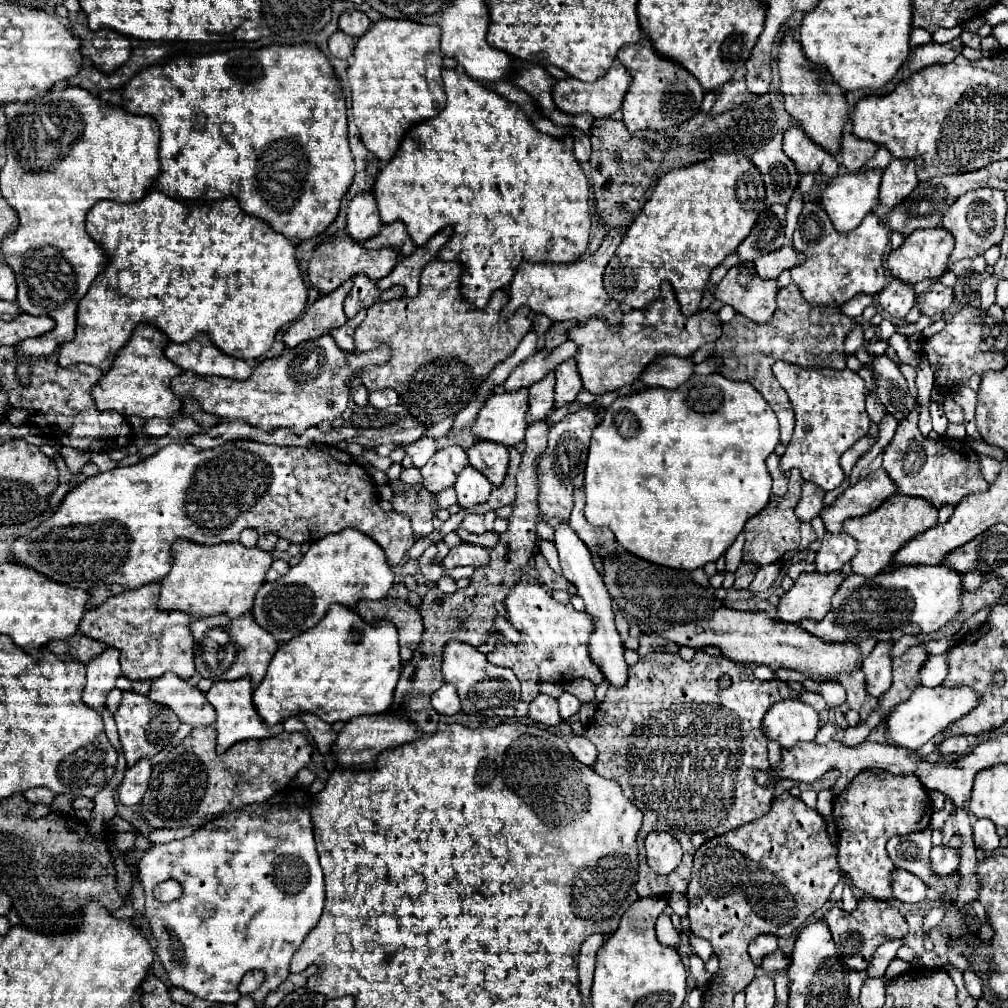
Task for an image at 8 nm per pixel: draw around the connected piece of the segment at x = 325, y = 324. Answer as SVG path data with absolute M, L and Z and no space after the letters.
M347 280L331 294L325 294L317 302L313 302L305 310L305 314L287 328L283 342L289 348L295 348L299 342L305 342L309 338L319 338L323 334L329 334L333 328L343 326L347 322L347 316L343 312L343 300L349 294L351 284L353 282Z

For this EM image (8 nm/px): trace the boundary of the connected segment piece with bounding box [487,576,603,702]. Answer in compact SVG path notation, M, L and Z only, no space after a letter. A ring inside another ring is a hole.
M523 576L505 600L509 622L521 632L517 644L497 640L497 648L487 654L489 662L507 666L521 682L521 700L531 702L537 696L539 682L567 682L575 678L589 678L601 684L601 670L589 656L589 636L593 634L593 618L587 612L575 610L571 604L559 604L551 592L535 578Z

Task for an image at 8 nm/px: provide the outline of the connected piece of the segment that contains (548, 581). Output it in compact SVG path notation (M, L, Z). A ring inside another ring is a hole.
M540 552L535 555L535 567L539 572L541 580L543 580L543 584L545 584L547 588L551 588L551 590L567 590L571 596L577 594L577 592L575 592L577 588L575 588L571 582L567 582L563 574L557 574L555 570L551 570L551 566L549 566L547 560L545 560L545 556Z

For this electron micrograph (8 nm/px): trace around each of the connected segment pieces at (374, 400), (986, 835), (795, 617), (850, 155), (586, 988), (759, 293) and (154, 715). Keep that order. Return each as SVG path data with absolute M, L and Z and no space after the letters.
M385 388L385 390L375 390L371 392L369 396L369 404L373 408L387 408L391 404L399 404L401 402L401 396L397 396L397 392L393 392L391 388Z
M977 818L973 824L973 842L979 850L993 852L999 848L999 836L995 832L995 824L985 818Z
M803 572L795 580L793 588L781 596L781 602L777 606L777 620L783 620L783 622L799 622L803 618L823 620L831 608L831 600L837 588L841 586L841 580L845 580L843 572L831 572L829 576L821 576L821 572Z
M843 132L841 136L841 150L837 152L837 160L841 160L843 166L849 168L849 172L857 172L863 168L863 164L873 156L873 152L879 146L869 140L861 140L853 136L851 132Z
M593 934L589 936L583 944L581 944L581 952L579 952L579 992L585 1000L591 998L591 982L593 982L593 970L595 970L595 954L603 944L603 936L601 934Z
M741 262L717 284L715 298L733 306L749 320L765 322L773 318L777 292L777 280L761 280L753 262Z
M133 690L123 692L123 700L115 712L115 722L119 730L119 738L123 744L127 768L131 768L139 758L143 756L153 756L163 750L163 746L173 738L173 734L179 728L179 718L171 708L161 708L161 704L153 704L149 696L137 694Z

